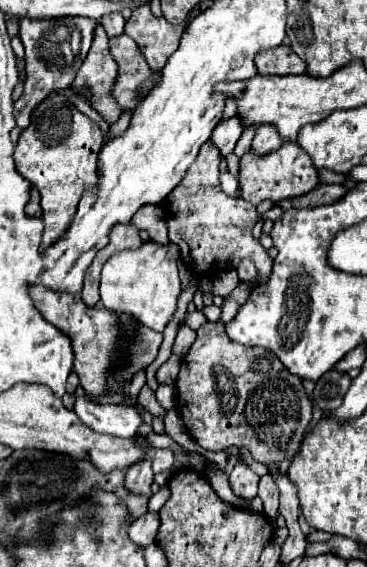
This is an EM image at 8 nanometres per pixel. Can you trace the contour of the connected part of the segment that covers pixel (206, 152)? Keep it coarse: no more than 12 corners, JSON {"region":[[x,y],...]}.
{"region":[[211,140],[167,198],[169,240],[195,274],[273,260],[253,204],[221,190]]}

